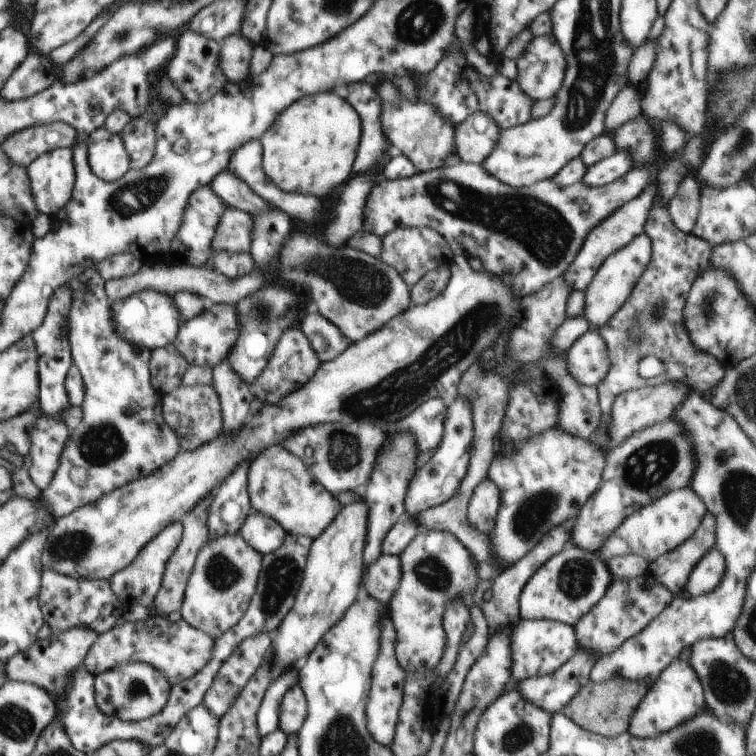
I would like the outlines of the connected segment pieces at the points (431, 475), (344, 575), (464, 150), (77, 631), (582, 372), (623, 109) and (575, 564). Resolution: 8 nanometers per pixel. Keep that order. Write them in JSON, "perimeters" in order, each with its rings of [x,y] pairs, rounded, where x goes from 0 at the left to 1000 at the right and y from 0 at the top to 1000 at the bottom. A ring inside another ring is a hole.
{"perimeters":[[[[603,526],[603,532],[594,534],[587,556],[587,577],[581,591],[558,619],[552,620],[548,632],[540,640],[536,659],[536,677],[538,683],[550,684],[561,677],[589,665],[606,653],[611,634],[618,624],[624,598],[626,558],[624,534],[619,526]]],[[[450,651],[443,653],[450,667],[450,677],[444,680],[444,685],[437,690],[437,696],[415,713],[407,733],[407,743],[402,749],[399,757],[399,770],[397,770],[397,783],[389,794],[386,807],[378,812],[378,817],[373,820],[365,844],[360,847],[360,884],[364,892],[370,892],[376,886],[384,886],[386,881],[396,881],[406,868],[417,858],[417,854],[426,847],[429,839],[444,828],[452,820],[455,811],[462,802],[468,799],[474,790],[475,779],[480,775],[481,751],[481,725],[484,725],[484,696],[487,696],[487,669],[481,664],[478,651]]],[[[627,148],[603,168],[604,208],[614,216],[636,218],[660,185],[663,171],[643,148]]],[[[95,831],[82,839],[65,839],[63,844],[50,845],[34,862],[22,865],[9,874],[11,901],[34,901],[52,909],[58,907],[58,913],[63,913],[63,918],[69,918],[67,922],[73,931],[77,931],[79,923],[85,921],[87,910],[93,907],[90,902],[95,902],[98,886],[103,881],[110,881],[111,872],[130,840],[118,831]]],[[[788,434],[761,450],[747,471],[751,492],[767,508],[790,511],[807,489],[804,460]]],[[[832,111],[817,123],[808,135],[800,151],[802,175],[811,175],[828,161],[836,161],[841,153],[847,153],[849,144],[847,115]]],[[[751,716],[750,721],[721,743],[696,770],[687,791],[690,819],[722,819],[762,828],[774,812],[788,802],[812,769],[802,743]]]]}

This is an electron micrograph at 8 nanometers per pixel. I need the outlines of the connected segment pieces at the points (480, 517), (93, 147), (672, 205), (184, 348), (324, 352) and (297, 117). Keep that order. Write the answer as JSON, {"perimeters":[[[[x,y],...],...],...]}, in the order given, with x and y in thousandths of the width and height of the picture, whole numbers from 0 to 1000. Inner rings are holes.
{"perimeters":[[[[640,632],[630,646],[618,669],[619,693],[627,696],[632,704],[646,706],[651,704],[661,675],[661,648],[652,635]]],[[[139,168],[124,172],[112,185],[116,200],[119,201],[119,217],[127,231],[140,239],[156,239],[173,224],[173,209],[168,202],[167,190],[157,177],[148,177]]],[[[907,233],[899,238],[894,257],[882,270],[886,288],[899,307],[915,308],[923,288],[927,247],[922,237]]],[[[275,398],[275,406],[270,409],[270,413],[266,413],[259,421],[243,426],[243,431],[238,431],[229,455],[249,483],[283,487],[311,460],[310,455],[315,450],[315,442],[317,442],[317,429],[315,429],[312,405],[283,402],[283,399]]],[[[407,414],[397,434],[425,479],[447,474],[464,455],[460,447],[423,414]]],[[[442,120],[396,130],[368,151],[362,164],[344,183],[348,196],[348,228],[370,251],[427,263],[467,231],[466,220],[478,180],[479,160],[475,151],[458,131],[444,126]]]]}

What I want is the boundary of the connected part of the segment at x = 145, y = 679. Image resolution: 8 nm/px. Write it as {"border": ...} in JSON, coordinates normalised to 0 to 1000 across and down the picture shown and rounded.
{"border":[[[172,876],[130,892],[124,896],[123,909],[130,939],[138,947],[160,954],[189,954],[209,944],[221,933],[228,911],[216,888],[187,876]]]}

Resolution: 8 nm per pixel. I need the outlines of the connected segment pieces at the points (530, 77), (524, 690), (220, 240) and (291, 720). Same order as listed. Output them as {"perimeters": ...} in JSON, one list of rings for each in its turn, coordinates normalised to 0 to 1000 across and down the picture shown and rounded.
{"perimeters":[[[[712,46],[696,61],[696,69],[683,78],[684,102],[690,122],[704,132],[731,130],[743,114],[749,74],[734,46]]],[[[762,858],[762,865],[741,886],[683,902],[683,910],[693,926],[730,946],[742,943],[767,911],[782,901],[780,888],[787,876],[788,868]]],[[[299,274],[279,320],[279,333],[329,335],[333,325],[335,286]]],[[[389,905],[373,922],[368,964],[376,971],[393,971],[406,947],[406,926],[396,905]]]]}

